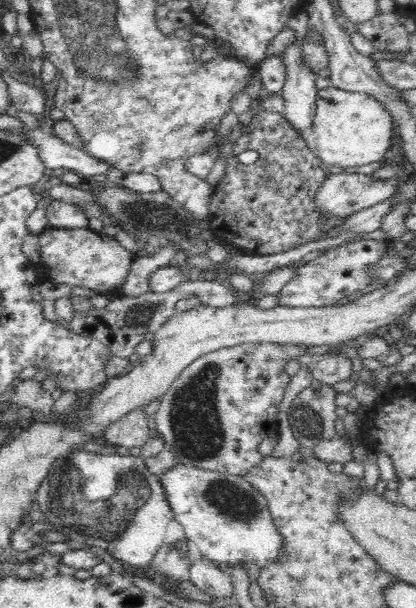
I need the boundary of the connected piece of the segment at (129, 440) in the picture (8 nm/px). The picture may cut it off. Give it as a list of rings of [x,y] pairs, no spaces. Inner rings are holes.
[[[144,407],[133,409],[131,413],[117,419],[104,431],[101,442],[106,445],[121,445],[121,447],[139,447],[149,439],[150,430],[147,427],[147,414]]]

